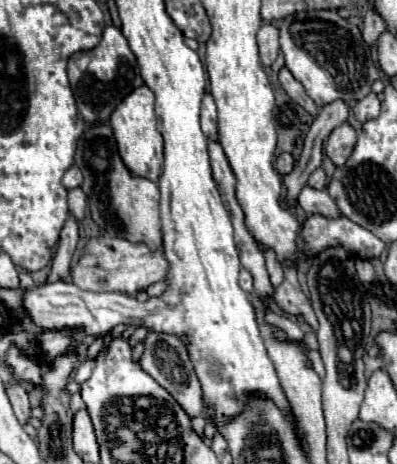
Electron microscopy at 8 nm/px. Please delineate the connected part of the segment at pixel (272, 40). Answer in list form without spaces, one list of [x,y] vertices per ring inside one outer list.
[[[263,24],[257,32],[257,44],[263,66],[271,66],[279,54],[279,30],[273,24]]]

